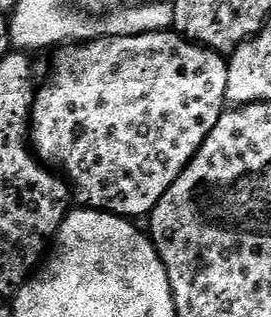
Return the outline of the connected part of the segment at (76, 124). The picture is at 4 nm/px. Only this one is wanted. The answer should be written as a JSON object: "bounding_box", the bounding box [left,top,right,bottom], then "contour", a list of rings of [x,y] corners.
{"bounding_box":[31,29,229,220],"contour":[[[172,29],[159,32],[147,32],[135,36],[115,36],[114,38],[94,38],[80,44],[65,44],[52,55],[53,75],[49,83],[42,85],[37,91],[37,99],[33,101],[31,111],[31,146],[38,158],[50,168],[56,168],[67,179],[72,193],[82,207],[90,210],[103,210],[107,214],[115,214],[118,218],[130,220],[144,219],[152,214],[154,208],[163,200],[167,188],[179,180],[179,176],[187,168],[187,164],[199,152],[201,145],[207,140],[211,128],[221,119],[227,109],[225,93],[227,92],[227,72],[229,63],[215,50],[200,46],[182,38]]]}

